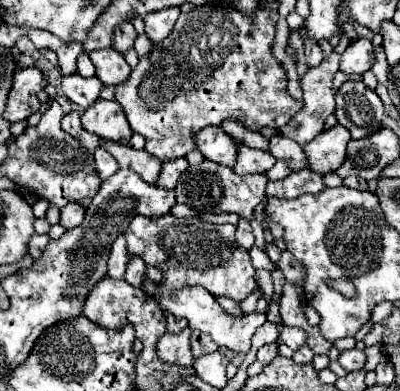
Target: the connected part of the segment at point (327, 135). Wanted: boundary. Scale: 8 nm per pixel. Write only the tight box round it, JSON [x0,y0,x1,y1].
[304,124,350,174]

